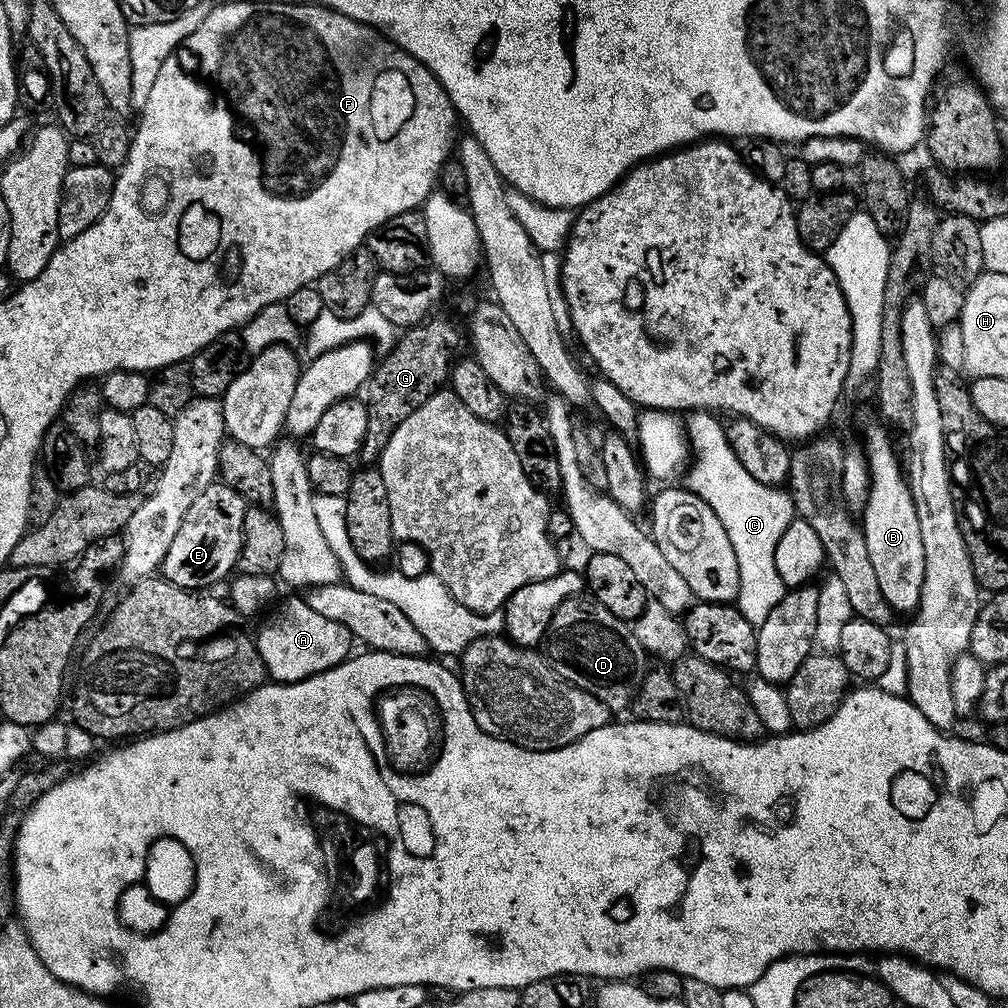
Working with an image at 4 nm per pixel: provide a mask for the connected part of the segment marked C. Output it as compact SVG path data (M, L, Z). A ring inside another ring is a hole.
M692 410L687 416L686 437L692 455L692 469L688 472L686 487L689 492L703 498L710 510L718 514L722 526L726 526L730 546L734 546L734 554L740 563L739 609L748 624L758 626L766 622L766 614L778 606L786 591L774 562L774 552L783 531L794 519L792 497L787 491L766 486L758 482L758 478L750 478L750 474L742 470L742 462L738 462L728 444L725 427L720 426L713 413Z

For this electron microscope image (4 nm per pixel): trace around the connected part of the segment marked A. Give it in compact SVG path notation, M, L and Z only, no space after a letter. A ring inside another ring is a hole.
M304 598L288 600L254 636L265 673L273 681L293 684L343 664L353 651L354 637L346 626L312 610Z

